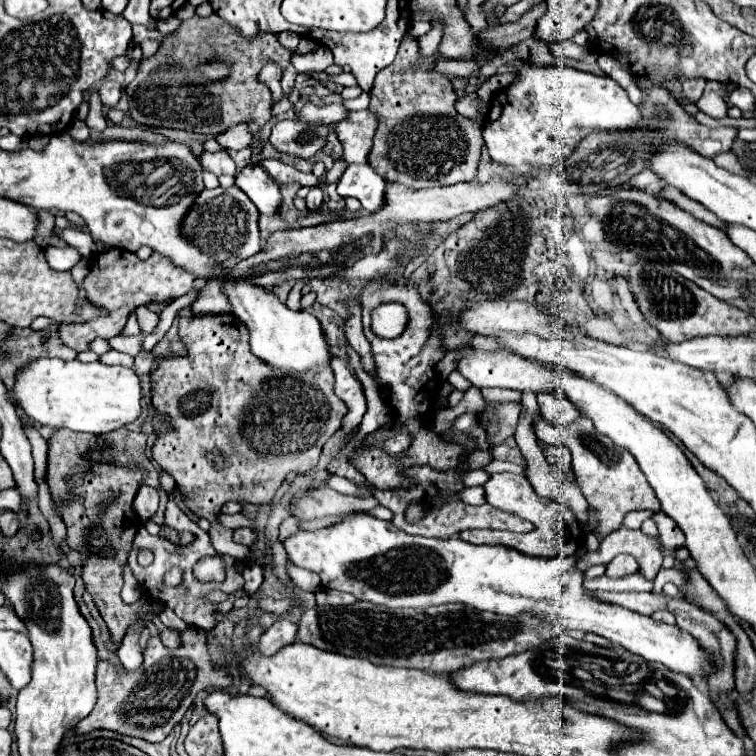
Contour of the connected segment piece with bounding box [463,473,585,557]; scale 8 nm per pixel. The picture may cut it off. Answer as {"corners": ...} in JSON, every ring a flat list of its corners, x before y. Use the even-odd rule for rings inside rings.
{"corners":[[495,473,495,475,491,475,491,479,485,483,485,497,487,497,489,505,531,521,535,525,535,529,531,533,511,533,511,531,495,531,495,529,469,529,469,531,463,531,463,541,475,543,475,545,503,545,503,547,515,549,515,551,531,555,531,557,575,555,579,545,585,543,583,529,577,523,573,511,567,509,565,505,557,503,557,501,543,499,537,493,533,493,531,483,527,481,525,475,515,475,515,473]]}

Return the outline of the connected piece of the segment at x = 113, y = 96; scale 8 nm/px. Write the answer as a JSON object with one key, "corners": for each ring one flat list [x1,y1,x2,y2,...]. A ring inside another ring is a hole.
{"corners":[[111,79,103,81,99,87,99,95,101,95,101,101,105,107,115,107,121,97,121,83,111,81]]}

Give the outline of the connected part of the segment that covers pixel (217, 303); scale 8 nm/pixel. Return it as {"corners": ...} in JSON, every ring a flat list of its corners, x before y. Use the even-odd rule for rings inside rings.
{"corners":[[215,281,207,283,199,295,199,299,191,305,193,313,231,313,231,307,227,305,227,297,223,297,223,291,219,289,219,285,215,285]]}

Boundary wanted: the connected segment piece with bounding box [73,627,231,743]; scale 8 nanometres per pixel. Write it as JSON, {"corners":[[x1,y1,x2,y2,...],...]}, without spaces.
{"corners":[[189,627,183,635,183,645,177,649,167,649,159,635,151,637,143,649,143,663,135,671,99,661,97,665,97,687,99,701,95,711,79,721,73,729,75,735,87,735,95,729,111,729,123,735,141,737,149,743,163,741,171,729,183,719,187,709,193,705,199,691,217,687,225,689,231,685,231,673,227,665,215,665,207,651,207,631]]}

